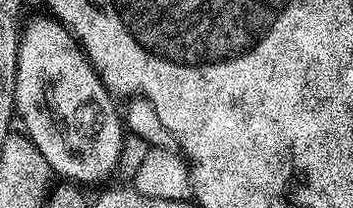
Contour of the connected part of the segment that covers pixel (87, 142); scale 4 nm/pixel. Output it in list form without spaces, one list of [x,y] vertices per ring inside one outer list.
[[[44,16],[28,24],[26,21],[19,34],[17,120],[23,123],[22,131],[41,150],[56,177],[85,186],[118,167],[125,124],[120,113],[119,116],[115,113],[112,93],[101,82],[79,41],[58,20]]]

